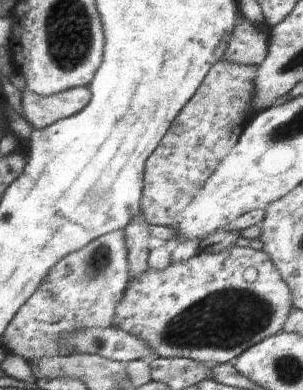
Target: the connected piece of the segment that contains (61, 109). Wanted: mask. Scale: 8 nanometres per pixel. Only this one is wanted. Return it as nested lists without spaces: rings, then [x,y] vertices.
[[[73,87],[55,95],[37,95],[31,89],[21,94],[22,109],[33,129],[45,129],[57,121],[81,112],[91,100],[89,87]]]

